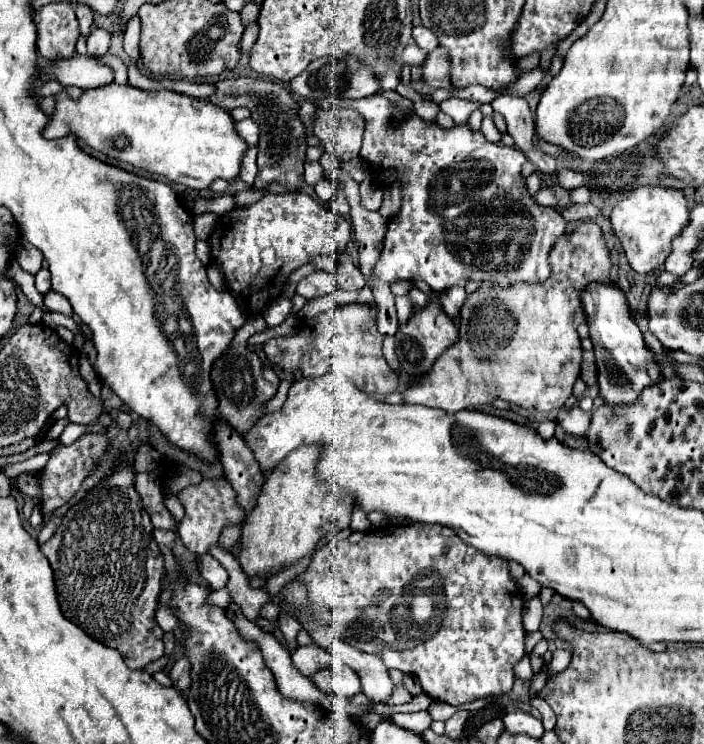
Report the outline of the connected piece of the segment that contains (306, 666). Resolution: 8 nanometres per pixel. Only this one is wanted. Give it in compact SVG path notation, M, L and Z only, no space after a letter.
M308 645L308 647L298 647L298 651L292 653L292 665L306 677L316 675L318 671L326 669L332 663L332 655L318 647L318 645Z

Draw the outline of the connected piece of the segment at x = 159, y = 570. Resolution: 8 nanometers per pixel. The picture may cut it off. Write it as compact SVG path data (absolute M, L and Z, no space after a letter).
M120 455L114 463L112 473L106 475L94 489L84 495L84 499L66 511L54 535L40 549L54 571L58 603L64 617L86 631L98 643L118 651L122 649L124 663L130 669L144 669L148 663L164 655L164 631L154 619L158 597L162 593L164 555L154 543L154 527L150 523L150 515L142 505L142 497L134 487L134 479L134 467L128 463L126 455Z

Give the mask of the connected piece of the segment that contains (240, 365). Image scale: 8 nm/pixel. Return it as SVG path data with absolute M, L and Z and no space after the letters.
M260 317L248 319L246 325L236 331L230 347L214 361L212 371L210 371L212 387L218 397L218 413L242 435L256 423L256 419L260 417L262 405L274 397L274 393L278 391L278 383L280 383L274 369L266 367L264 361L254 351L248 349L248 337L264 329L266 325Z

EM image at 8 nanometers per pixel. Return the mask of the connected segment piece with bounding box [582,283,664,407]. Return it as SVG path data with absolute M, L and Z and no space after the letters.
M592 283L586 289L582 299L584 311L588 315L590 339L594 345L596 365L598 365L598 385L600 397L608 407L620 407L626 403L636 403L646 387L662 381L660 365L654 359L654 353L646 347L642 331L638 329L632 311L626 303L626 297L616 285L596 285Z

